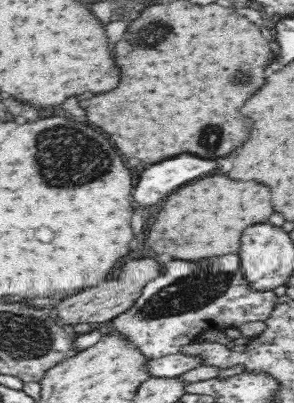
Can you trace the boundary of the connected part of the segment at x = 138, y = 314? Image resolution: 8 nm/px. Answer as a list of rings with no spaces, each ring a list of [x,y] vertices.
[[[239,254],[196,261],[166,258],[160,276],[152,278],[141,290],[140,298],[122,314],[113,318],[114,331],[127,337],[144,357],[162,358],[178,354],[187,344],[196,342],[205,330],[222,326],[239,328],[245,322],[267,321],[278,306],[273,290],[253,290],[243,278]]]

